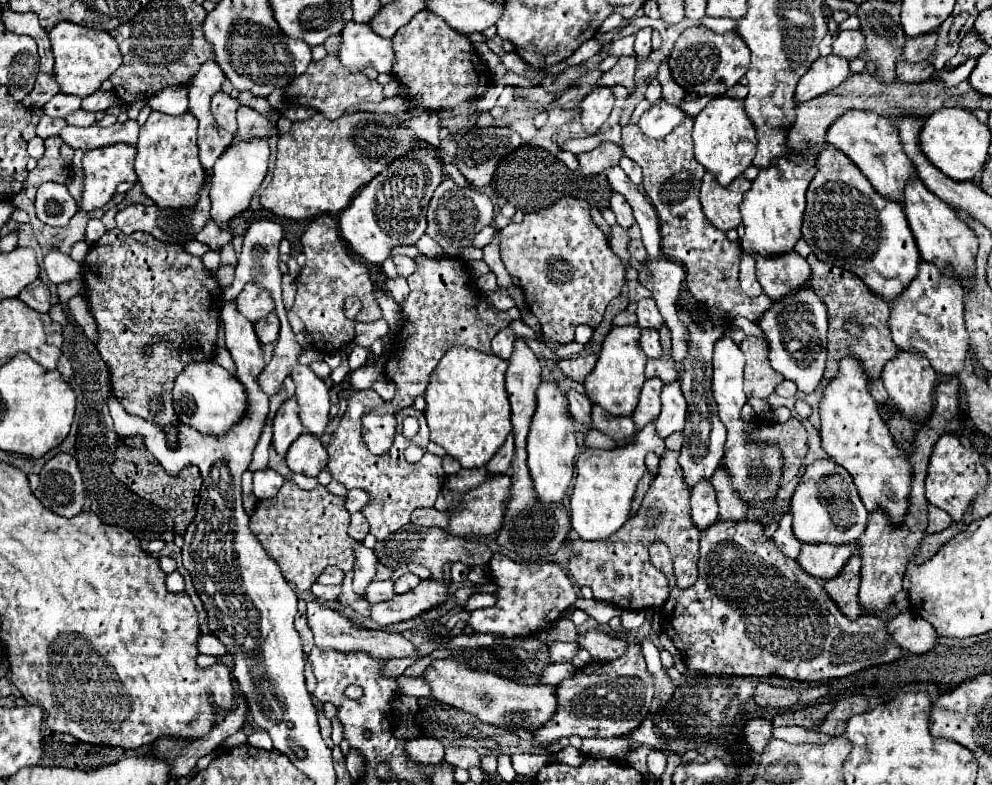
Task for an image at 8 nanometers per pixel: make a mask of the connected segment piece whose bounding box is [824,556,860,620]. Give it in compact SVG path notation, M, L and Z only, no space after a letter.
M852 556L850 562L842 568L838 578L828 580L824 590L836 602L836 606L846 614L846 618L856 618L858 608L858 584L860 584L860 556Z

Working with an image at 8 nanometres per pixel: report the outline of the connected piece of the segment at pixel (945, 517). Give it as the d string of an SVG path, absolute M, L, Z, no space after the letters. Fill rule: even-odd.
M928 506L928 534L934 534L934 532L942 532L946 528L952 526L952 518L950 514L946 514L944 510L936 508L936 506Z

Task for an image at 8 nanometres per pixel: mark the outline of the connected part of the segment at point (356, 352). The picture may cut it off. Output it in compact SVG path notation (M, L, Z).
M354 344L354 348L348 354L348 374L352 374L354 370L362 368L366 364L366 360L368 360L368 354L370 354L368 350L364 350L358 344Z

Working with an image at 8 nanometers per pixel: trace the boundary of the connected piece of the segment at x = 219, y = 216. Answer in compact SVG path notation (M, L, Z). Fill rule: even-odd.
M234 138L230 148L226 148L222 158L218 158L218 162L212 168L212 182L210 182L210 202L212 202L210 218L220 228L226 228L234 216L248 210L254 192L260 188L266 176L268 156L270 150L266 138L254 138L252 142L242 142L240 138Z

